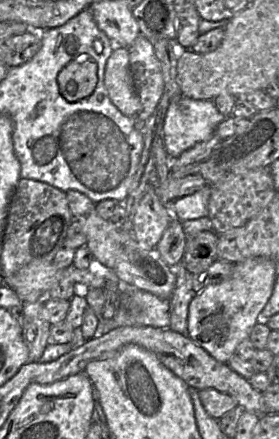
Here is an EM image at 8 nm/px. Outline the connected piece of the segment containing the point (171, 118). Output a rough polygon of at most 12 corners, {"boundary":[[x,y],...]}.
{"boundary":[[174,96],[163,123],[176,158],[225,118],[212,100]]}

